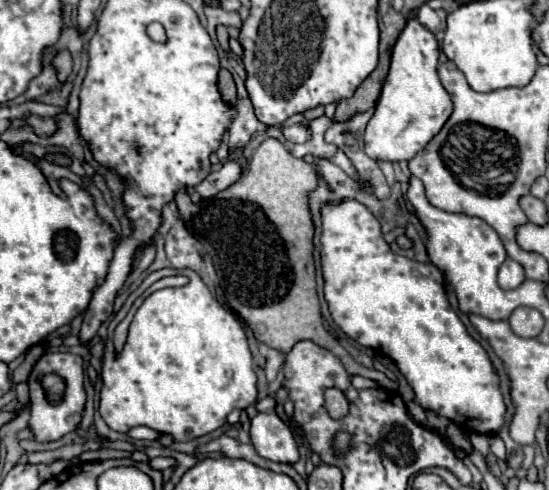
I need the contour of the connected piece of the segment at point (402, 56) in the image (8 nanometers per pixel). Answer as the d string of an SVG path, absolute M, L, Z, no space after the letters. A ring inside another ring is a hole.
M410 18L392 50L390 72L386 76L376 112L366 128L366 154L374 160L402 162L420 152L444 126L452 114L452 100L440 84L438 66L440 46L430 30Z

